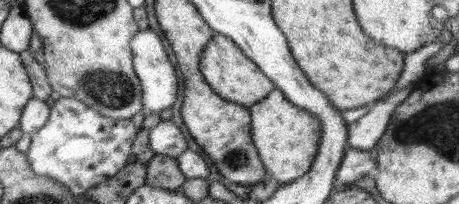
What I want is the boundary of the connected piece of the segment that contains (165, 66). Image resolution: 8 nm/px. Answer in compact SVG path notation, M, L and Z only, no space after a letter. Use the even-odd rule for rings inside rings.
M150 28L139 30L130 40L130 47L133 53L133 70L138 76L141 83L142 94L142 109L146 117L153 114L160 114L164 109L171 107L176 101L176 93L178 93L178 82L176 80L176 72L168 54L162 46L162 41L158 34Z

